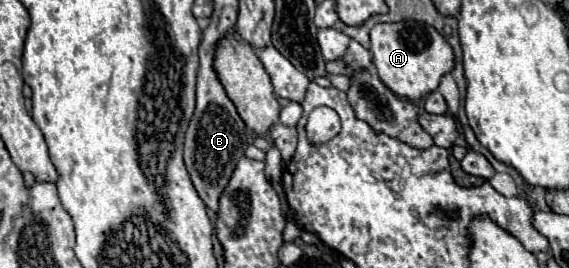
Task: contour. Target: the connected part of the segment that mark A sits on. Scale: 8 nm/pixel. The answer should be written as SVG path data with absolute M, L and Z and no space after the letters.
M414 20L376 24L370 30L370 52L380 80L392 92L408 100L418 100L428 92L434 92L442 76L454 68L450 44L436 32L436 28Z

